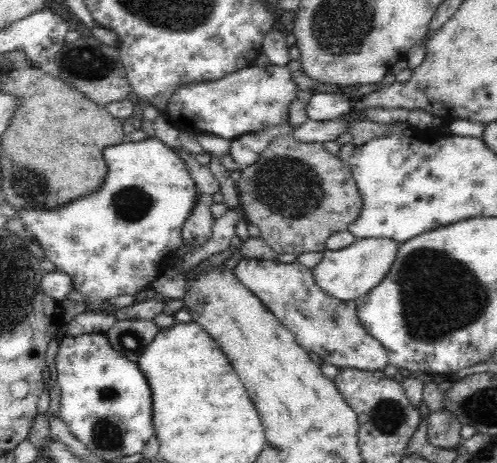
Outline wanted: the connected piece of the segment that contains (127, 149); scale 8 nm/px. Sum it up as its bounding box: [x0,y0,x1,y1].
[18,136,197,314]

